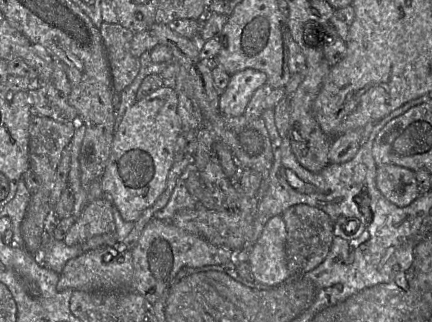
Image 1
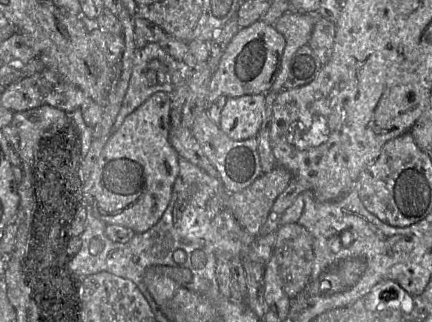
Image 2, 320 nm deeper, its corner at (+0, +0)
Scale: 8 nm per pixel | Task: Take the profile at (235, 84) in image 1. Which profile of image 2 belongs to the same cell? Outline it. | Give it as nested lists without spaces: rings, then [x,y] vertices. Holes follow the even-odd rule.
[[[265,94],[227,97],[218,123],[233,140],[257,137],[265,113]]]

